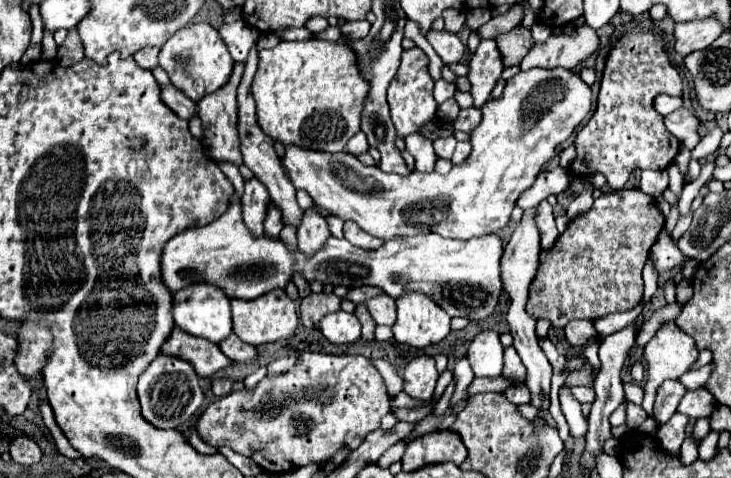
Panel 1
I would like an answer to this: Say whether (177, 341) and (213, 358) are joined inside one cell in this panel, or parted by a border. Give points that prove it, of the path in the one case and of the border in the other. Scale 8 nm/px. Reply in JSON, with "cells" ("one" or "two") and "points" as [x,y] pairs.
{"cells":"one","points":[[211,349]]}

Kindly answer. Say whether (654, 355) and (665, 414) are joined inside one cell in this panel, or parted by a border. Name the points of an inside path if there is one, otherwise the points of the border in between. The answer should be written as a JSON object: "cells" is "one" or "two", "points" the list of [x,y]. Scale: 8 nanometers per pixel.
{"cells":"two","points":[[655,419],[653,407],[660,386],[663,383],[667,382],[668,380],[679,380]]}

